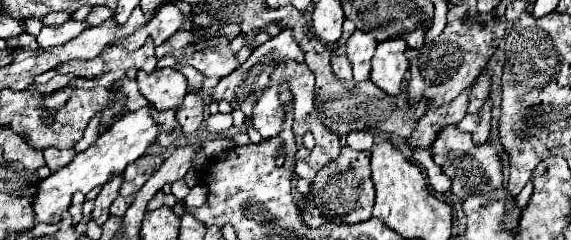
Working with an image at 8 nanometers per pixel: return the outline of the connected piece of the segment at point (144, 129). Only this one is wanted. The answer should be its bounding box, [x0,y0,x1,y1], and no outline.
[32,106,160,224]

